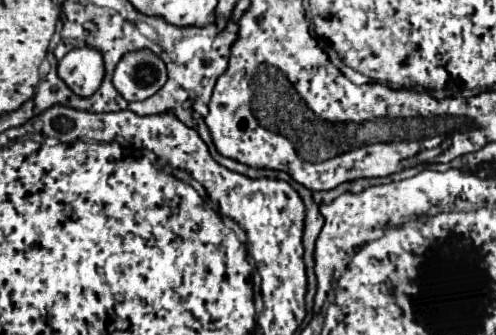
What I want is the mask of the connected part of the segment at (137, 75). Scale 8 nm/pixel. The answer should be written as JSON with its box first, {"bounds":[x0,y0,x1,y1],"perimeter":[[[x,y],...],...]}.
{"bounds":[114,49,166,101],"perimeter":[[[150,49],[126,53],[114,71],[114,87],[128,101],[144,101],[166,83],[166,65]]]}

